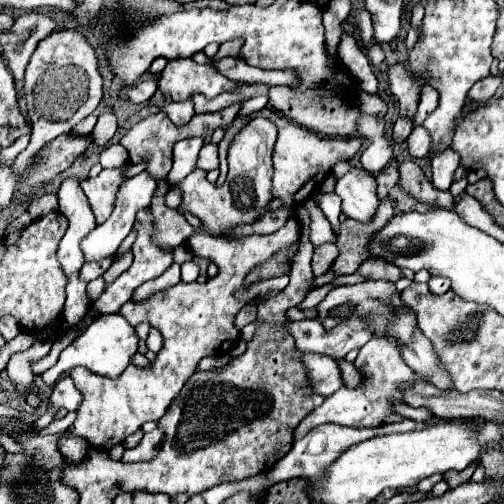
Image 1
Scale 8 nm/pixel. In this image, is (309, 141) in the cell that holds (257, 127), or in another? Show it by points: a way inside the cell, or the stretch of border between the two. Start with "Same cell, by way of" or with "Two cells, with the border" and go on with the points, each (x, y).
Two cells, with the border (261, 115), (262, 117), (265, 117), (266, 119), (273, 121), (276, 124), (276, 127), (278, 128), (277, 141), (273, 152), (273, 198)

